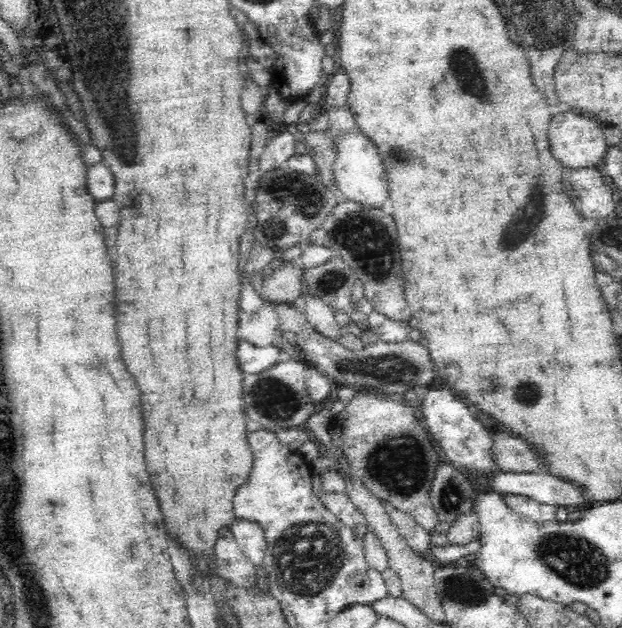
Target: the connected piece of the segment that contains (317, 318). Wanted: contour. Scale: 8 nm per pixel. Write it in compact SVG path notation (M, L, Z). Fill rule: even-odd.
M304 291L304 313L308 324L311 324L316 331L326 337L338 340L337 334L344 331L342 324L336 321L336 311L333 310L322 297L318 297L310 291Z

